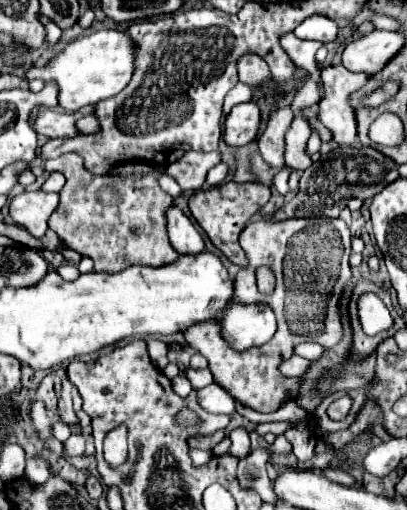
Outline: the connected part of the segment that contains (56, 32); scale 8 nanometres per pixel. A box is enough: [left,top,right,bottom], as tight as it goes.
[40,17,62,47]

